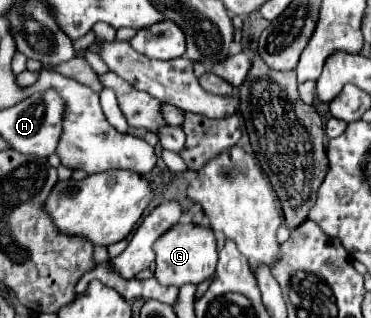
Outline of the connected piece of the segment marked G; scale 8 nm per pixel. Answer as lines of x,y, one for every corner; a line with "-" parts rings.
179,223
155,243
155,253
157,253
155,279
161,285
173,285
173,287
183,287
187,283
199,285
215,273
217,249
215,249
215,235
211,229
205,229
193,223
187,223
187,225

